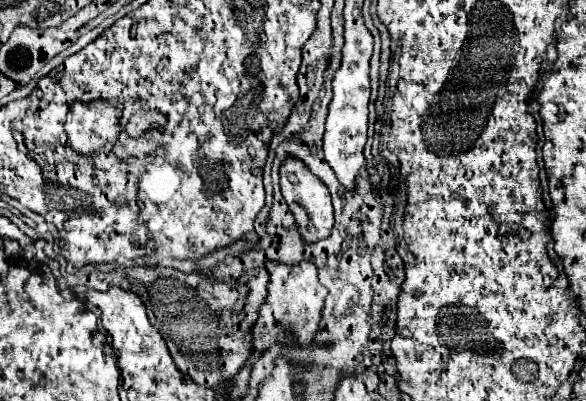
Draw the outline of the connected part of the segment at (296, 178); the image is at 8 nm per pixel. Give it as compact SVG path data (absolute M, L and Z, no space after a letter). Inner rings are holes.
M286 160L280 168L280 188L290 212L294 214L304 244L314 244L318 240L328 238L334 226L334 210L330 202L330 192L324 186L324 182L318 176L314 176L300 160Z

